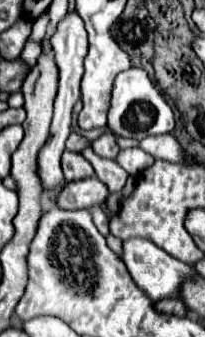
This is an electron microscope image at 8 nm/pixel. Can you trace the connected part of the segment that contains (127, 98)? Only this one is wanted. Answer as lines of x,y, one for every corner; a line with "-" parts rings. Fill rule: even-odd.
130,67
122,71
114,81
110,111
108,111
108,127
114,135
138,139
142,141
148,135
162,135
174,129
174,113
170,105
164,101
160,91
148,79
148,73
140,67

